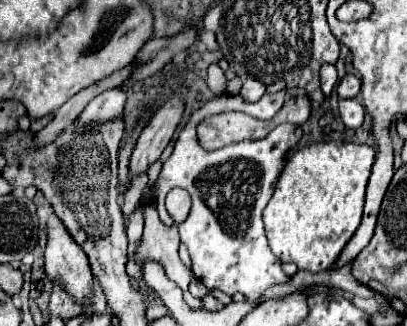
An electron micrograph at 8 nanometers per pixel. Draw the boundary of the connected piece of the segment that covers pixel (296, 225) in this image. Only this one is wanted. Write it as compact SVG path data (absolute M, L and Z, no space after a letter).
M319 142L291 154L269 200L263 222L271 252L281 262L293 262L301 270L319 272L331 268L347 240L361 224L365 186L375 158L373 146L351 142Z

